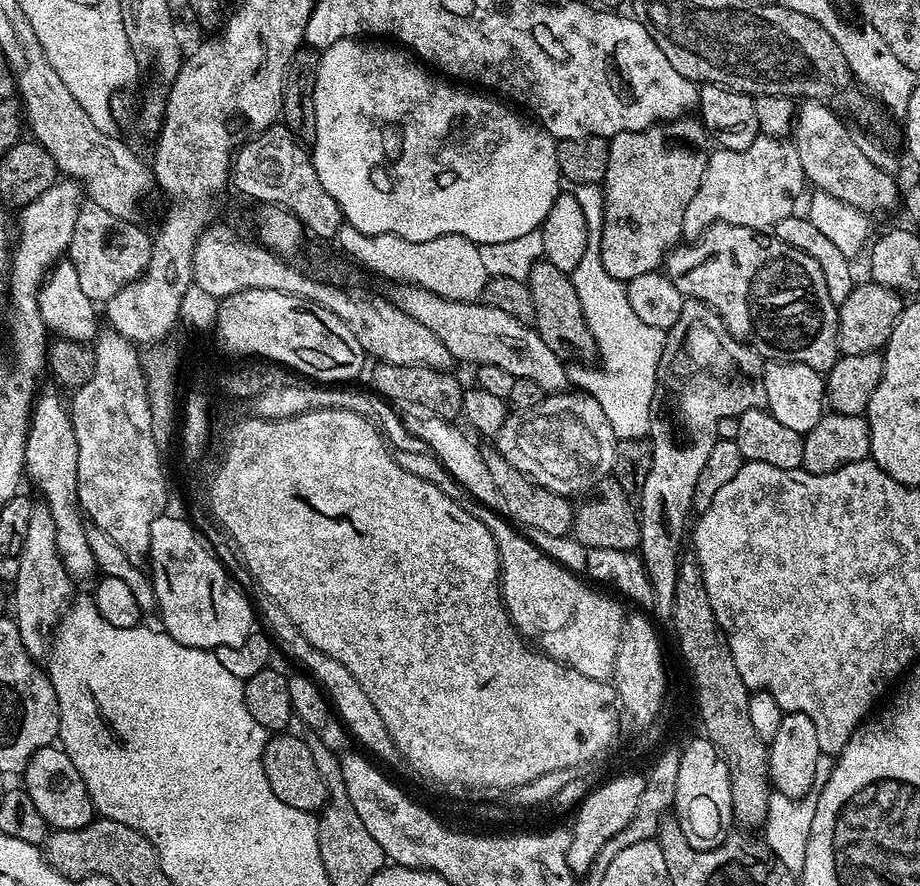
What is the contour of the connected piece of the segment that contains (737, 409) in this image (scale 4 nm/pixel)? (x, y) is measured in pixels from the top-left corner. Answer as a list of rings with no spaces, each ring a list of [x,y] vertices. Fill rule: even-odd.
[[[691,298],[685,299],[682,306],[682,314],[678,314],[678,320],[674,322],[674,326],[665,335],[664,345],[662,346],[662,354],[658,362],[658,374],[656,375],[656,393],[652,399],[652,409],[650,410],[650,418],[648,419],[648,435],[647,439],[652,445],[652,461],[650,462],[650,474],[646,474],[646,486],[642,486],[638,497],[638,555],[640,561],[644,564],[644,570],[648,575],[650,586],[654,592],[656,603],[654,612],[664,619],[664,622],[671,621],[672,607],[674,606],[674,590],[676,589],[676,569],[678,567],[678,555],[680,550],[680,535],[684,532],[684,519],[687,518],[688,512],[693,511],[692,495],[694,494],[694,486],[698,482],[698,474],[702,474],[702,466],[704,459],[710,454],[714,443],[714,433],[716,424],[722,418],[727,416],[738,417],[746,410],[751,408],[764,408],[764,366],[765,361],[761,360],[755,352],[746,344],[735,340],[720,321],[720,317],[712,311],[711,308],[701,304],[700,301]]]

